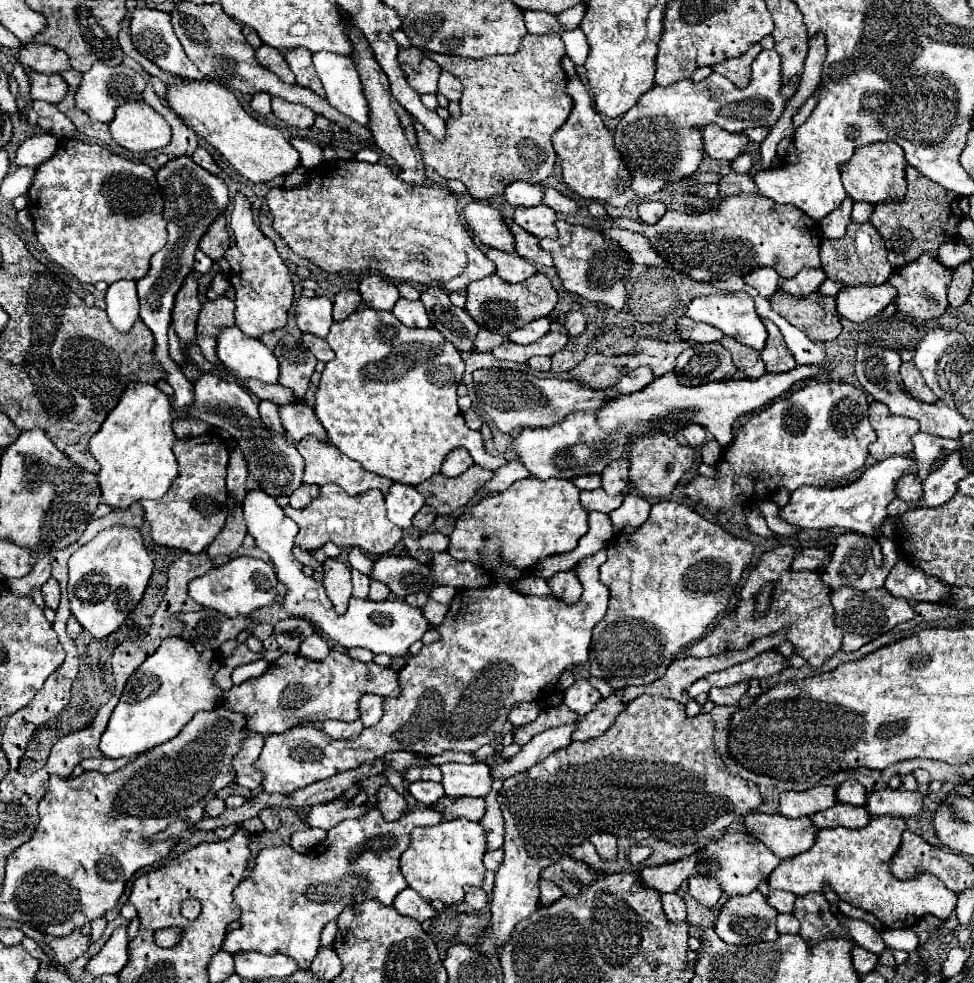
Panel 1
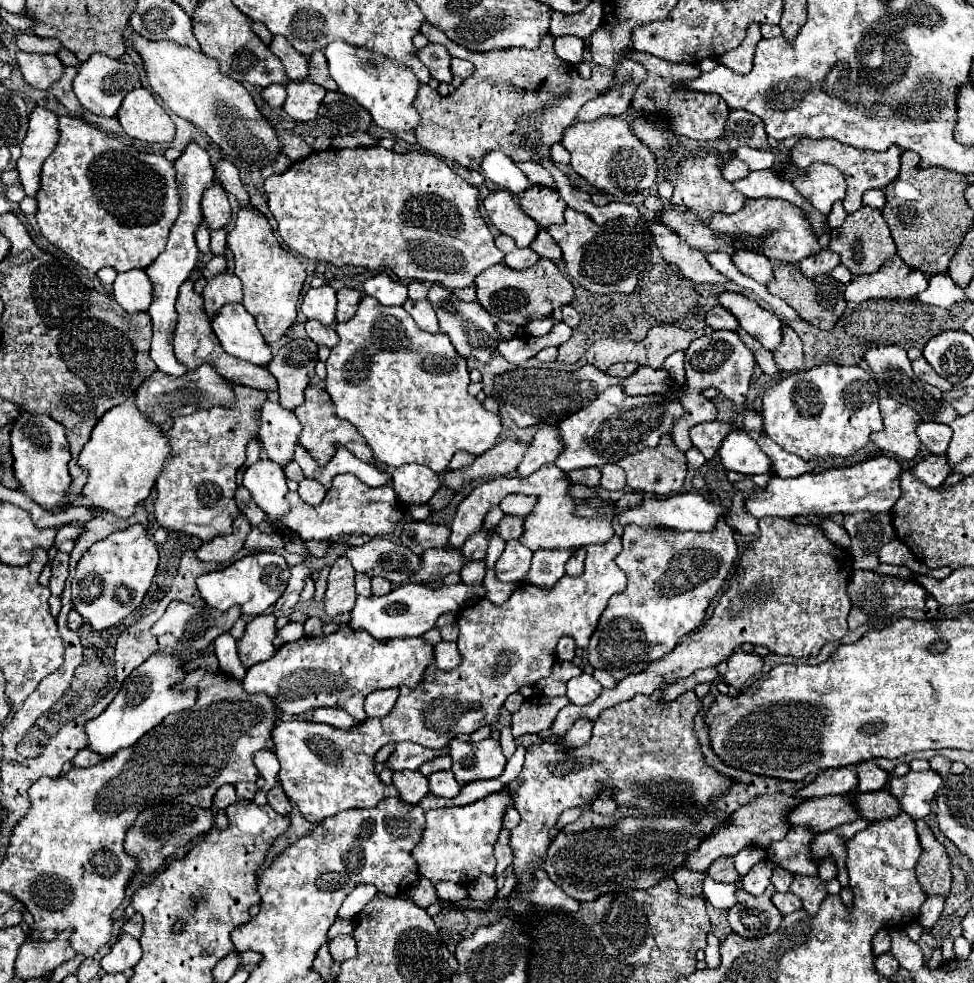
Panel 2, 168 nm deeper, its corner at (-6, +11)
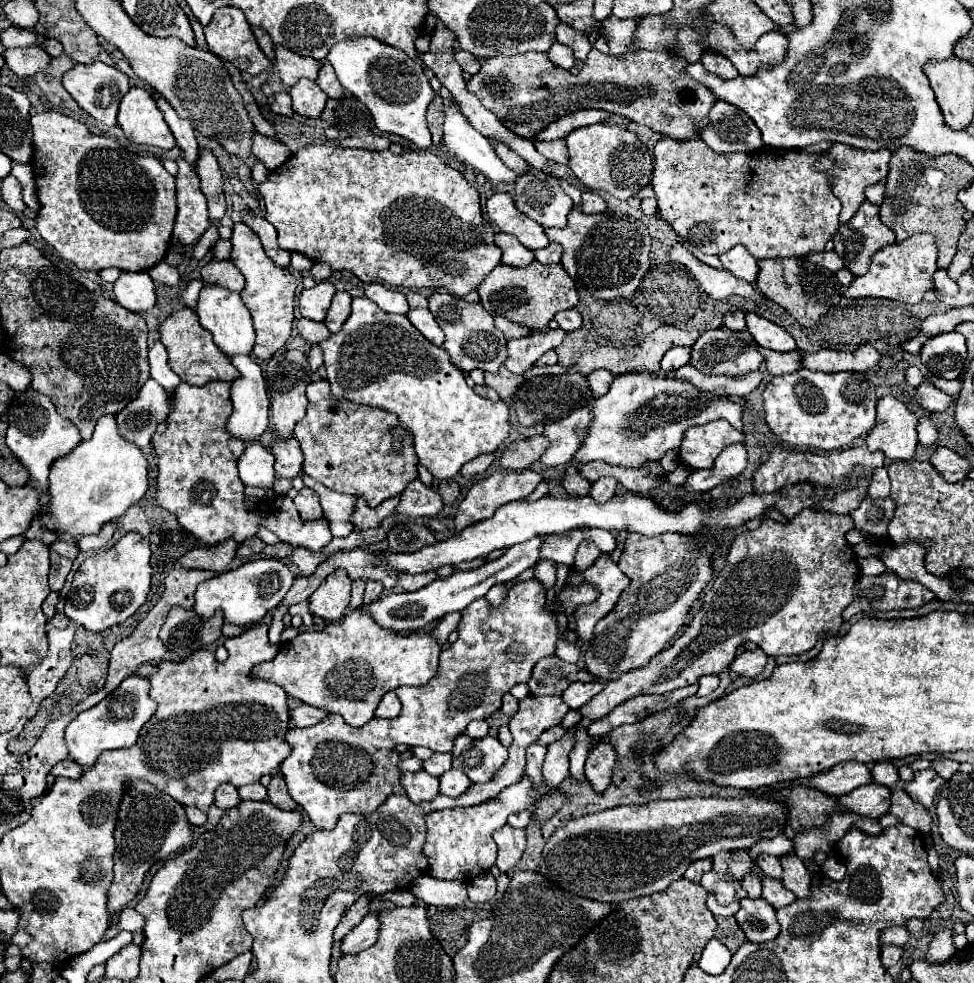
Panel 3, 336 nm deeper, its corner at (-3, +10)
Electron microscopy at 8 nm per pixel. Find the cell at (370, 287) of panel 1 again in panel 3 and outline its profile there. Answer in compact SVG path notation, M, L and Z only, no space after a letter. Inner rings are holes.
M370 283L364 291L364 295L368 299L372 299L380 309L384 309L386 313L402 313L406 315L408 313L408 303L406 303L406 295L402 291L394 291L394 289L388 289L386 285L382 283Z

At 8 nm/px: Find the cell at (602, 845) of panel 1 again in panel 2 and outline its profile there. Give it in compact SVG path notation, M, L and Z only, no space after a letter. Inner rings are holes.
M603 788L603 790L599 792L599 796L597 796L595 800L593 800L591 808L593 808L595 812L599 812L599 814L605 814L605 816L611 816L611 814L615 812L617 804L615 804L615 800L611 798L611 792L609 792L607 788Z

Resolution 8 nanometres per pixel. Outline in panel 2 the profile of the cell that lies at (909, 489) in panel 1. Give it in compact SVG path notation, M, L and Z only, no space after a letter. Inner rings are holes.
M933 454L933 456L925 458L925 460L921 460L919 464L915 464L913 472L921 482L939 488L953 470L951 470L951 466L947 462L947 456L935 456Z

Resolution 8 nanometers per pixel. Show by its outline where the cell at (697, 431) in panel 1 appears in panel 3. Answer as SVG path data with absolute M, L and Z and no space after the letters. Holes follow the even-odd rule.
M716 419L706 425L696 425L686 431L680 445L682 463L690 469L710 469L718 453L730 443L742 443L742 431L734 429L728 421Z

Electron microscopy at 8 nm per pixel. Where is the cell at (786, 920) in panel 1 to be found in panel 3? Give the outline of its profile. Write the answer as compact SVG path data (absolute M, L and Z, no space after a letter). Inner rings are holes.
M762 877L762 897L774 909L782 909L782 907L786 907L786 905L796 901L796 895L792 891L788 891L780 881L770 879L770 877Z

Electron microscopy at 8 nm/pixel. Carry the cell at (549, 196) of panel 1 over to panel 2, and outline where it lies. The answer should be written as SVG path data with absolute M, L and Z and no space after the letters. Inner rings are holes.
M517 162L517 166L519 166L519 170L529 178L531 184L543 184L543 186L555 188L555 184L553 184L553 180L551 180L551 174L549 174L543 166L539 166L539 164L535 164L535 162Z

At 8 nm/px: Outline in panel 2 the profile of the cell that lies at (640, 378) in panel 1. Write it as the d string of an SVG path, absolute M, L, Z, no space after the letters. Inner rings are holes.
M625 362L625 364L613 364L611 368L607 368L607 374L609 374L609 376L617 376L617 378L627 378L627 376L631 376L635 370L637 370L637 364Z

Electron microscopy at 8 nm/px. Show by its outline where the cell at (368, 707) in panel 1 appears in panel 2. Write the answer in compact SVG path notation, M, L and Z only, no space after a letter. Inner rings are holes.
M389 688L389 690L377 690L377 692L371 692L365 700L365 712L369 718L383 718L387 716L393 706L395 706L395 700L399 696L399 688Z

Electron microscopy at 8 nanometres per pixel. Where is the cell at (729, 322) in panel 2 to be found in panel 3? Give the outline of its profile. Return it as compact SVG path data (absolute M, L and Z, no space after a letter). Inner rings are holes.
M732 311L732 313L726 313L726 315L722 317L722 325L726 325L728 329L746 329L744 311Z

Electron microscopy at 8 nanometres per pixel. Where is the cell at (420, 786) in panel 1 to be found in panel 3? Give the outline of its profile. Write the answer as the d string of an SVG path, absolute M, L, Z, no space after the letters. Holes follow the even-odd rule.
M450 769L448 773L442 773L438 777L440 781L440 793L448 797L460 797L472 783L460 769Z

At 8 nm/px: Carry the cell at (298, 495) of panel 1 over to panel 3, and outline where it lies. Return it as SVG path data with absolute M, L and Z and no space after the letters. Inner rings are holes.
M308 487L300 489L298 495L294 497L294 503L296 503L302 519L308 519L310 521L310 519L322 517L322 507L320 507L318 495L312 489L308 489Z

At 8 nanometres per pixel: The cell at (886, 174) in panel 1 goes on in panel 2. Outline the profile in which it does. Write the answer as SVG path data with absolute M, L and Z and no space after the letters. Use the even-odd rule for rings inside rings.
M801 138L799 144L791 150L791 160L801 166L801 168L809 168L813 164L831 164L835 168L841 170L845 182L847 182L847 196L843 198L843 206L847 210L847 214L853 214L863 202L863 192L871 190L871 188L885 188L887 184L891 184L891 180L895 180L895 176L899 174L899 158L901 158L901 148L899 146L891 146L885 152L867 152L867 150L857 150L851 146L845 146L837 140L805 140Z

